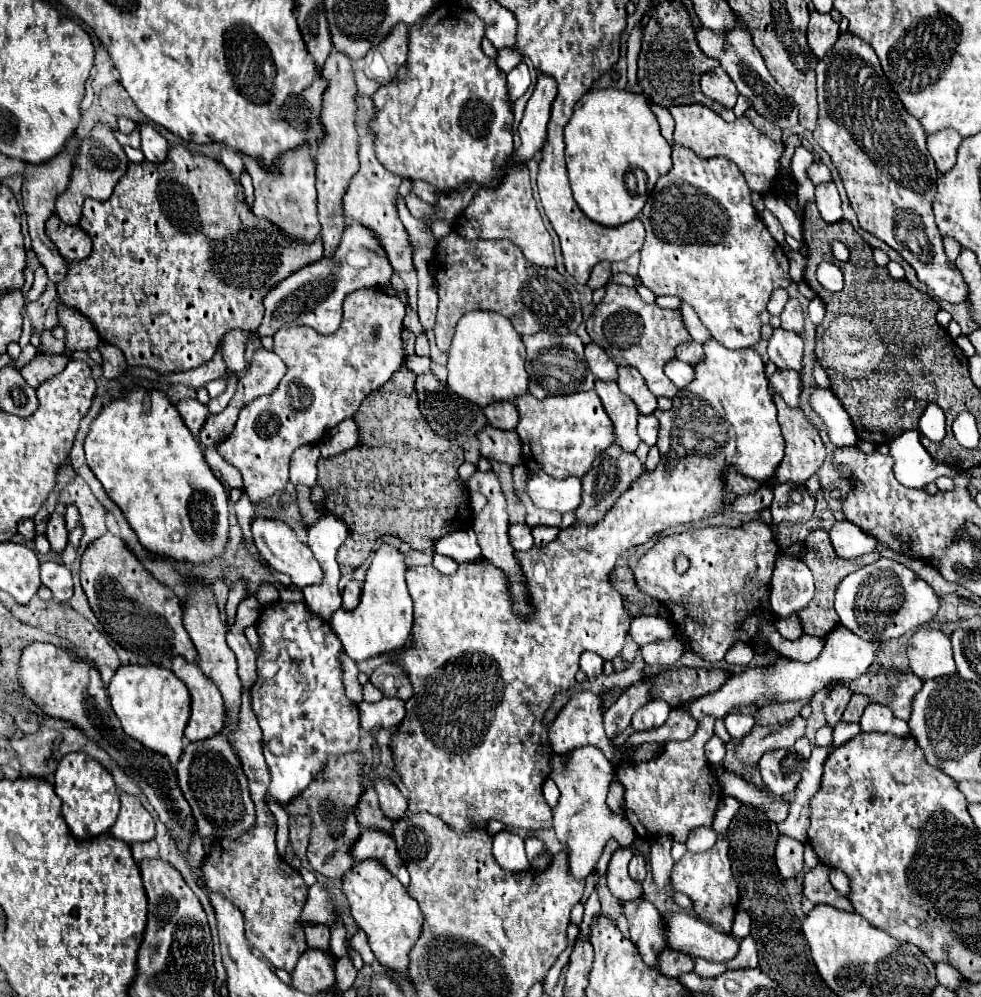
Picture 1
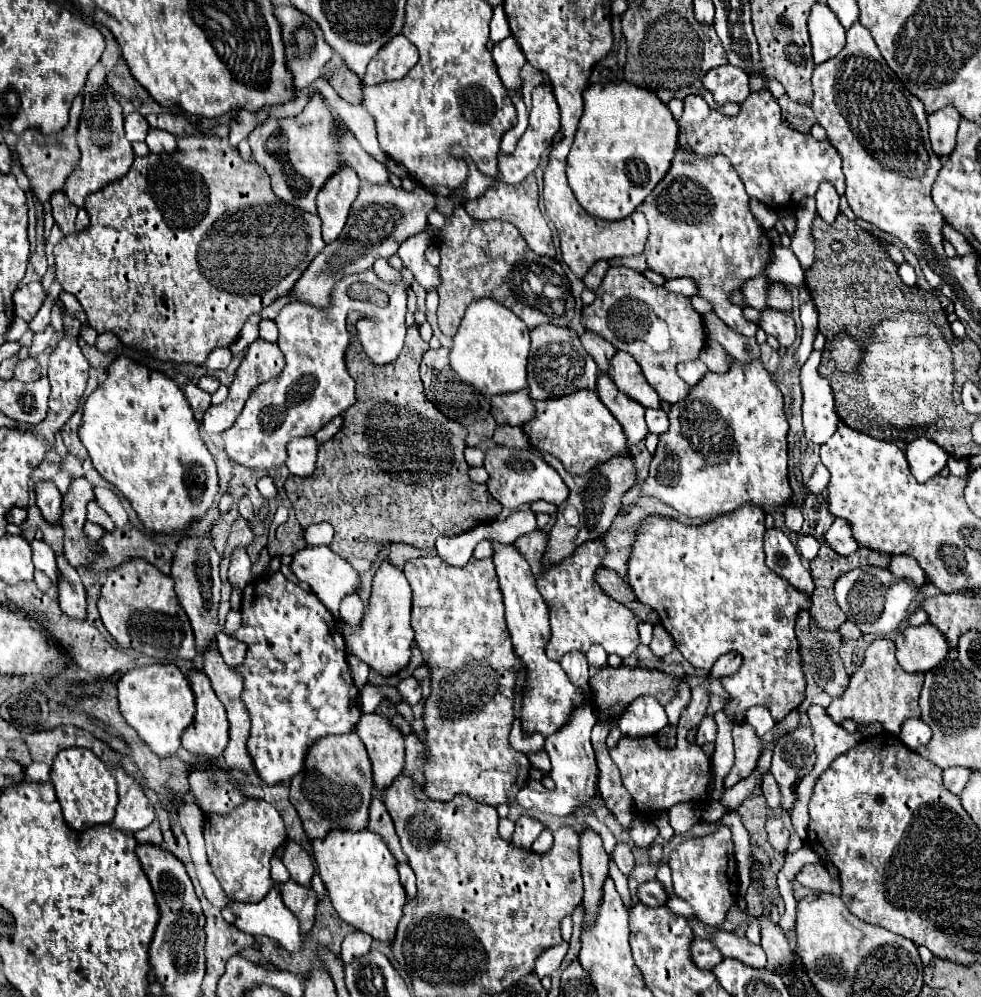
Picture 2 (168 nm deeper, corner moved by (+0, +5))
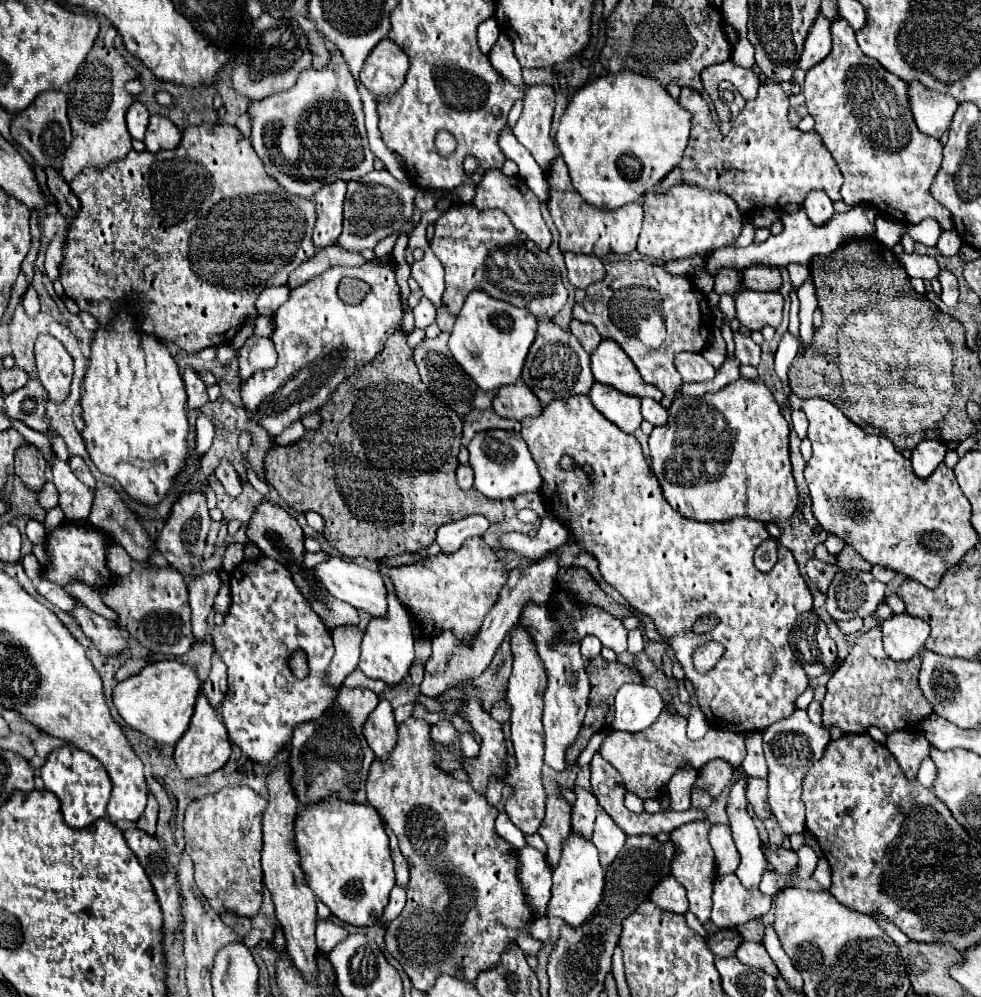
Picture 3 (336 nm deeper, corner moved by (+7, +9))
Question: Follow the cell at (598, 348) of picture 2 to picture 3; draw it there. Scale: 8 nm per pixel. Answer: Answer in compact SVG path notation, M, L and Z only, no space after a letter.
M573 319L571 325L569 325L569 331L579 339L579 343L583 345L583 349L587 353L593 353L593 349L597 349L597 345L601 343L601 335L597 333L597 329L589 323L583 323L583 321L577 321Z

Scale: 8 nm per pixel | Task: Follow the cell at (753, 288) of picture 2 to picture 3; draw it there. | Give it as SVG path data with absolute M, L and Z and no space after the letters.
M719 269L717 275L713 275L713 281L715 281L713 291L715 291L717 295L723 295L723 293L735 295L735 291L741 289L741 285L739 285L739 275L737 275L733 269Z

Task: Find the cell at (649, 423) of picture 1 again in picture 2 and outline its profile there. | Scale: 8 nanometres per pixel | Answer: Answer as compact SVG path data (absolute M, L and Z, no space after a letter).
M646 409L648 431L654 435L662 435L668 429L668 415L662 409Z

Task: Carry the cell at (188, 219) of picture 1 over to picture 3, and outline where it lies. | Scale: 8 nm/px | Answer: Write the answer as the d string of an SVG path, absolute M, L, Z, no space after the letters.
M201 123L191 125L183 131L181 145L173 151L159 151L159 153L137 153L129 151L129 155L121 161L109 163L109 165L87 165L77 179L71 181L73 193L77 193L81 201L81 209L71 225L69 241L65 247L65 259L61 263L61 283L65 289L65 295L73 299L81 311L91 313L99 323L109 323L113 309L117 303L123 301L123 297L129 299L129 309L137 315L137 319L143 323L145 333L153 333L163 341L173 341L187 353L197 353L205 347L217 347L227 345L233 341L235 333L247 323L247 319L257 319L257 307L255 301L259 293L265 287L275 287L287 283L287 277L307 259L313 257L315 245L311 239L313 225L315 225L315 203L313 199L291 195L277 185L277 181L265 171L263 161L257 157L255 149L251 147L251 139L245 139L241 131L235 125L227 123Z

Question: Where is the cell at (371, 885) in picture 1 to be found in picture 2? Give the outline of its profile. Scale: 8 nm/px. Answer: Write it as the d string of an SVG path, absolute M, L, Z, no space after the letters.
M334 829L326 839L312 841L312 849L318 873L340 919L354 929L368 933L376 941L392 943L406 905L406 893L396 873L396 859L386 849L382 837L368 829L358 833Z

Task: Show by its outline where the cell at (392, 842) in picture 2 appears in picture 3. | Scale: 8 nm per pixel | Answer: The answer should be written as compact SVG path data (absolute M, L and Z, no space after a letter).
M385 829L385 831L387 831L389 841L391 841L391 853L393 853L393 861L395 861L397 885L399 885L399 887L407 887L407 883L409 883L409 867L407 867L407 861L405 861L405 857L403 857L401 851L399 851L397 837L391 833L391 829Z

